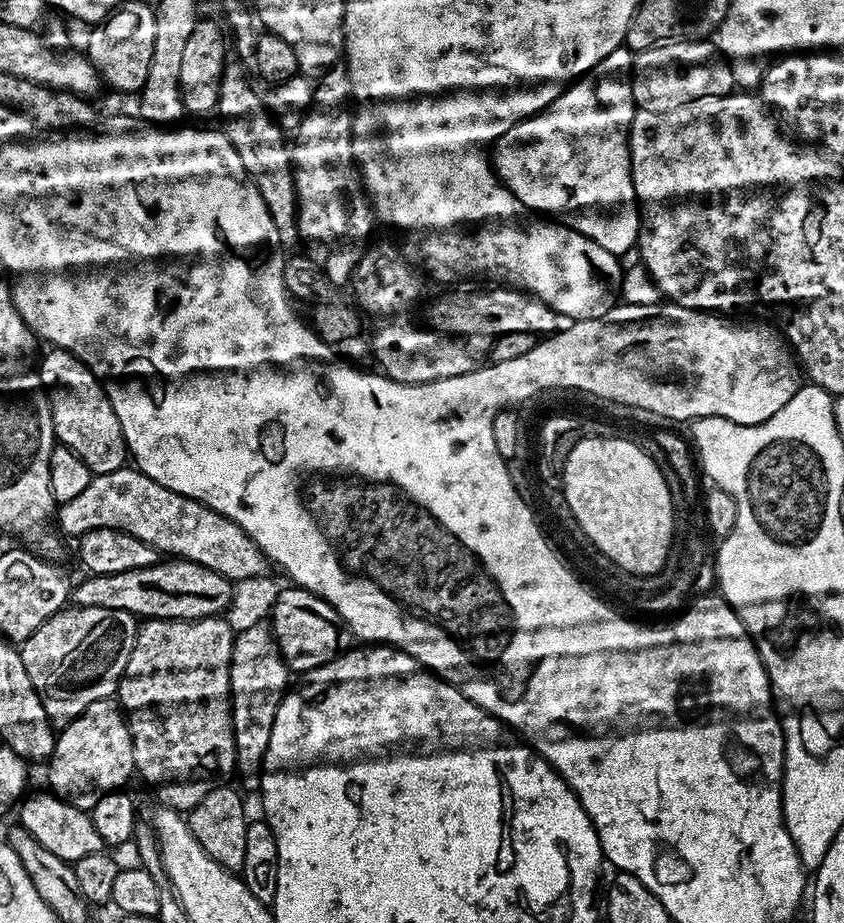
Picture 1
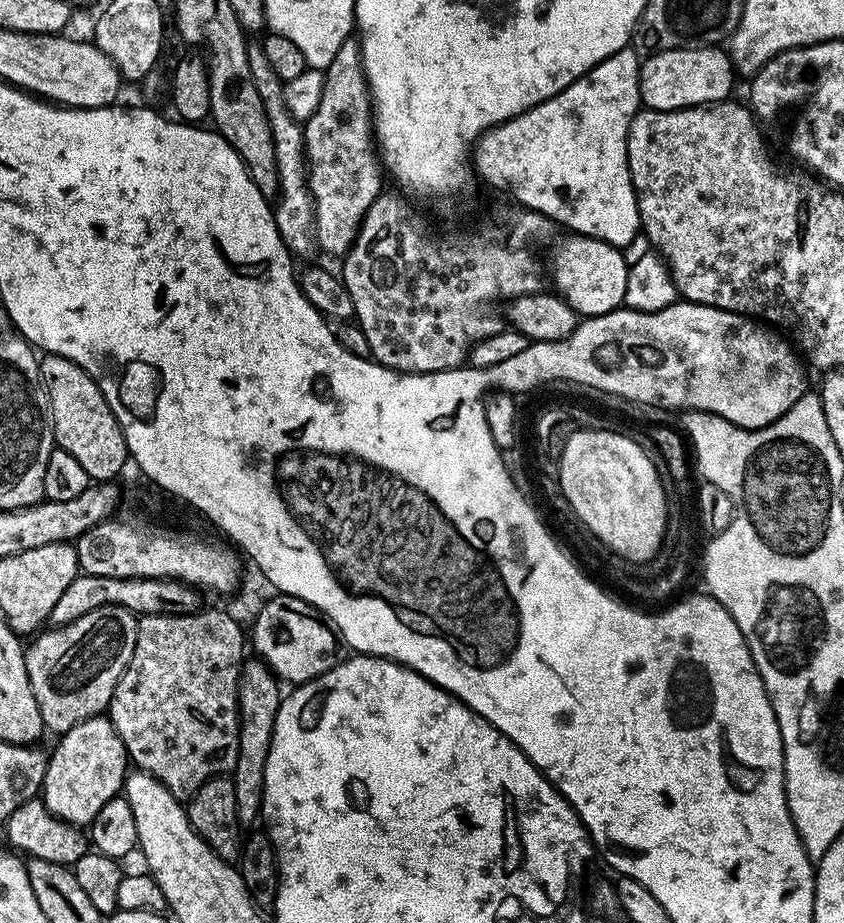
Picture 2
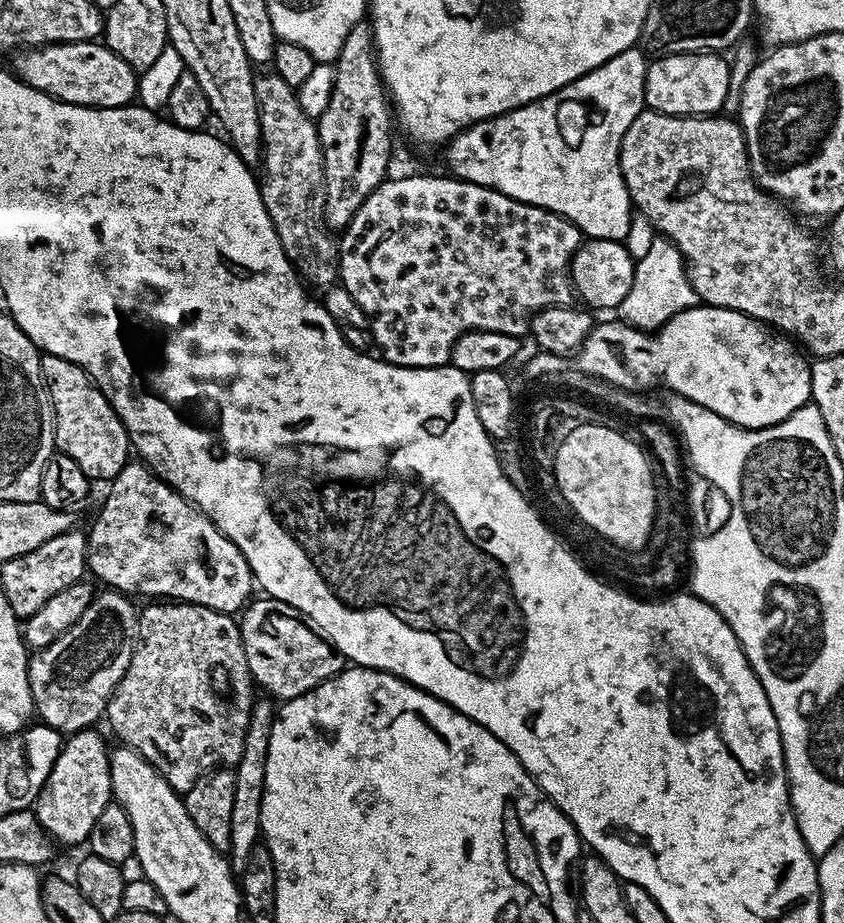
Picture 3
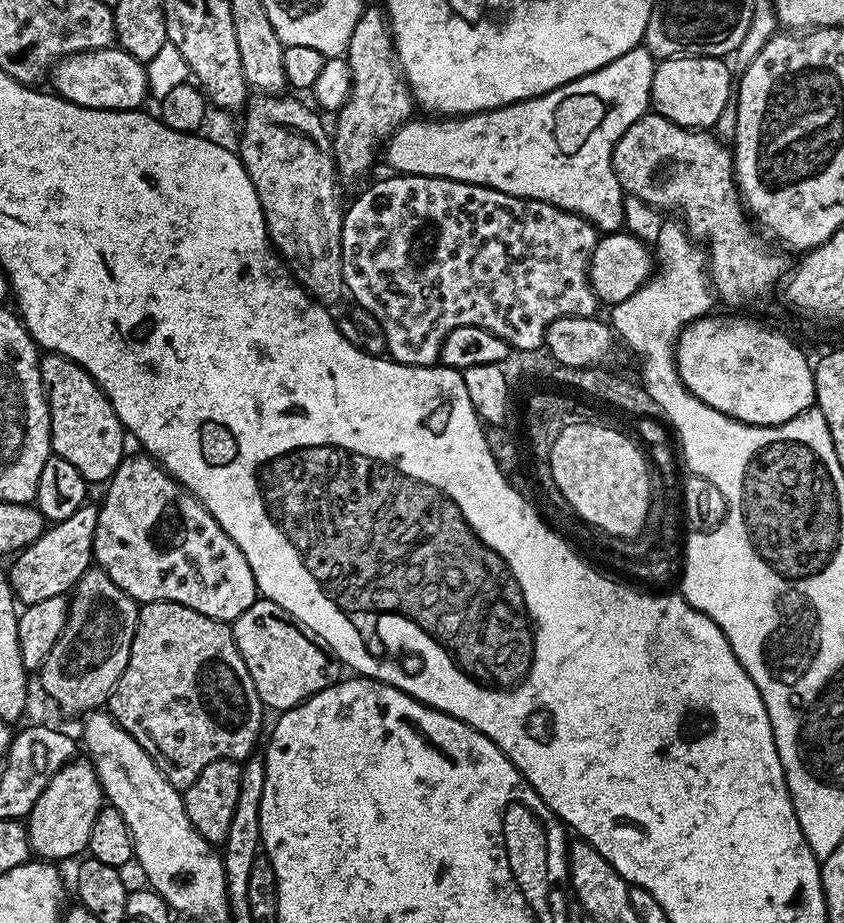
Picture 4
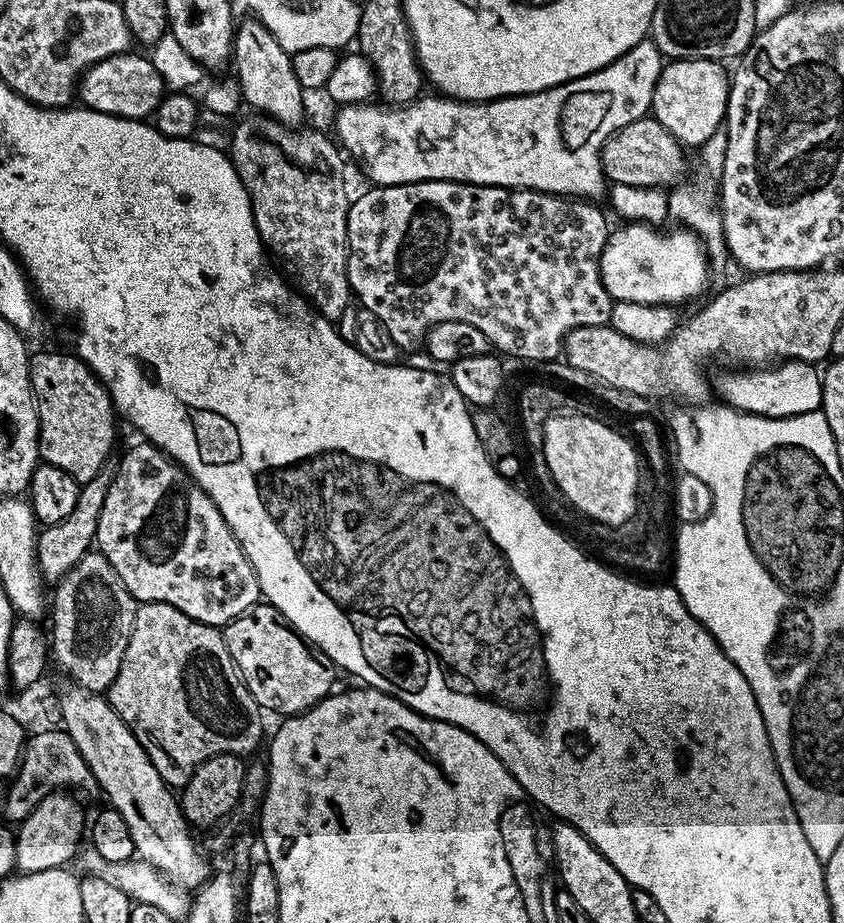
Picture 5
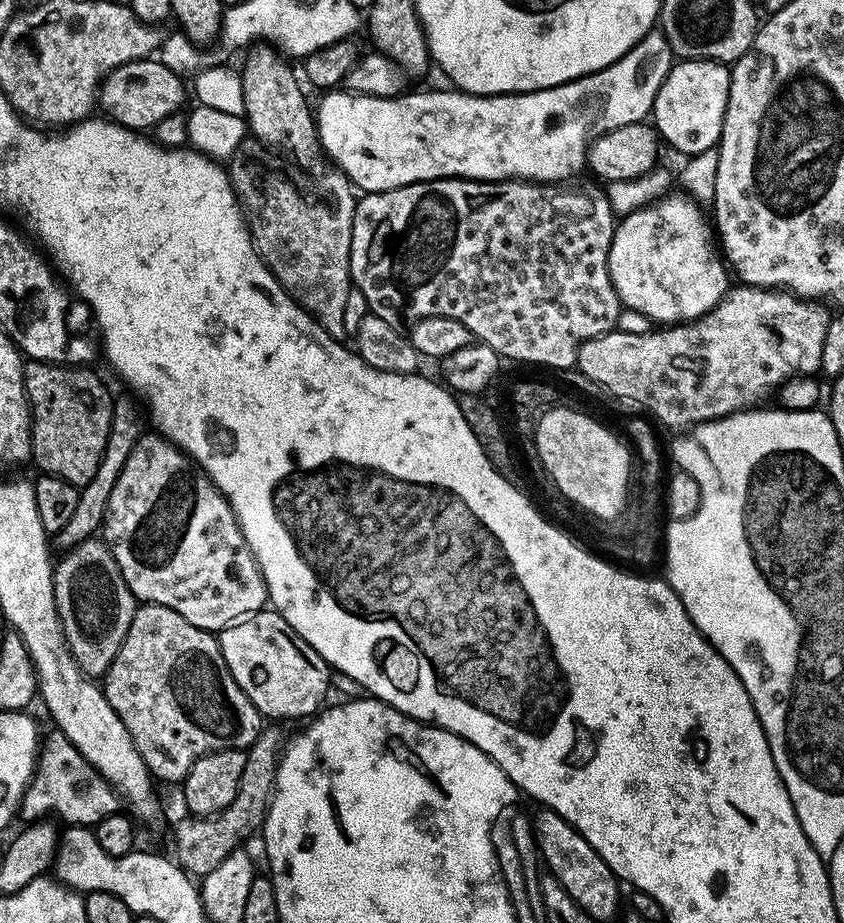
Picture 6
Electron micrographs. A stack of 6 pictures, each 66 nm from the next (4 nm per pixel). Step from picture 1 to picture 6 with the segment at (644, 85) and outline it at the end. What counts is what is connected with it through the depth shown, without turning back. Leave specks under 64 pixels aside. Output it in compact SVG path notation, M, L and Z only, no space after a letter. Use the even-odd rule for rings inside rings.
M680 60L673 63L672 69L666 74L666 78L654 98L650 113L651 123L654 125L659 139L663 143L665 140L674 151L681 152L684 158L691 158L717 147L724 125L731 81L732 73L729 65L722 64L718 60Z

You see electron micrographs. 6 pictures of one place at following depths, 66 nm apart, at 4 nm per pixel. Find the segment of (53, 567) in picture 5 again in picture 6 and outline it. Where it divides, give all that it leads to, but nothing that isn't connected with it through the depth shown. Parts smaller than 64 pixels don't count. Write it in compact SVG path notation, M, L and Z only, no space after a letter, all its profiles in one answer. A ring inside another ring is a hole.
M132 394L127 395L117 395L112 401L110 434L106 434L106 446L102 450L98 470L94 470L94 478L90 478L90 482L86 482L80 488L78 506L74 510L73 516L70 517L70 522L66 522L66 526L62 526L62 530L55 533L54 544L55 547L57 544L60 550L73 548L78 542L89 539L93 534L101 531L104 515L110 502L110 494L114 494L114 482L118 482L118 474L122 474L122 466L126 466L126 458L130 458L130 450L134 450L134 446L140 441L140 437L145 431L145 413L142 411L137 397Z

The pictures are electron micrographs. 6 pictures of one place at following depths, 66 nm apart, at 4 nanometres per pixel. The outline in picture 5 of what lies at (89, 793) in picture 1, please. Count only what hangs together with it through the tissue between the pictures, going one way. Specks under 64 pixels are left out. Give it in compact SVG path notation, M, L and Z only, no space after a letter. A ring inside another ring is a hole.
M64 790L52 792L46 798L42 798L42 802L38 802L38 806L34 806L34 810L25 820L19 821L18 831L15 833L15 871L17 873L62 868L69 863L67 860L72 855L72 859L77 855L78 849L81 847L80 835L83 832L85 835L86 832L86 816L84 820L83 810L67 796L68 794Z

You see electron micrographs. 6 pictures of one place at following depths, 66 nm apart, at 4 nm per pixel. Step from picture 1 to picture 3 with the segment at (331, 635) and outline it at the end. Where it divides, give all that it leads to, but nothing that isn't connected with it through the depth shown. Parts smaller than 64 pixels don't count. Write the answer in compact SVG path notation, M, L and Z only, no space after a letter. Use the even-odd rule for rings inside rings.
M253 599L243 609L238 623L250 674L259 687L261 684L269 692L265 692L269 697L280 702L293 700L345 668L344 656L307 616L281 600L263 599Z

